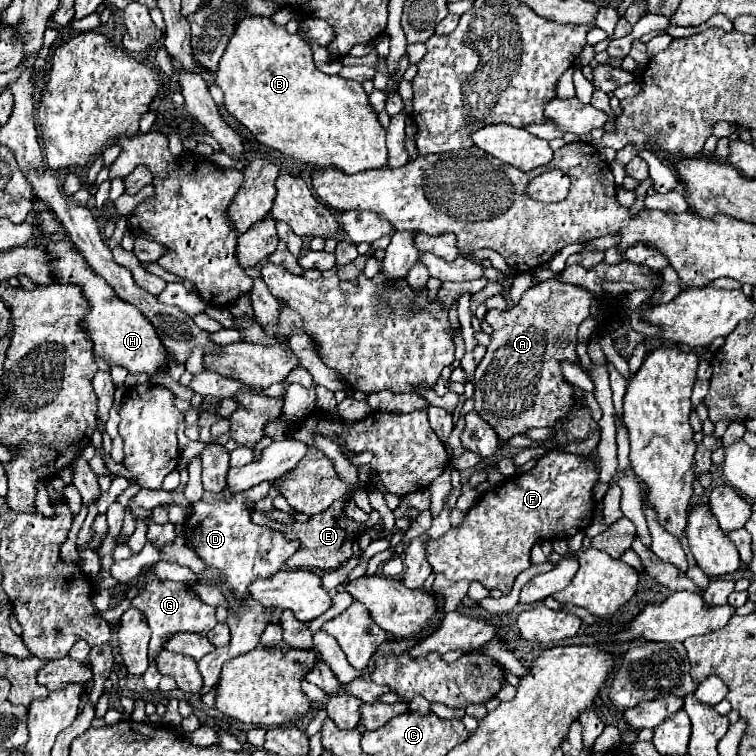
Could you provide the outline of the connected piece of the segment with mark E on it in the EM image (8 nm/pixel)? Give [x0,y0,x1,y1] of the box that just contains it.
[251,482,362,571]

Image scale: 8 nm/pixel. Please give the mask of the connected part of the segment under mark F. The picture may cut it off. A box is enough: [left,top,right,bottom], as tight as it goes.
[426,451,596,595]

